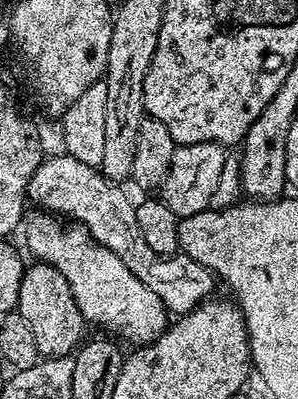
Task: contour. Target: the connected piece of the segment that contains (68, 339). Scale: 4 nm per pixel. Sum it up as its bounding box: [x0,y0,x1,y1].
[16,260,86,358]

